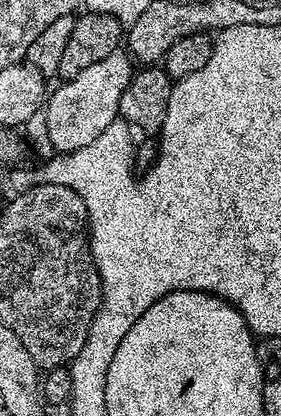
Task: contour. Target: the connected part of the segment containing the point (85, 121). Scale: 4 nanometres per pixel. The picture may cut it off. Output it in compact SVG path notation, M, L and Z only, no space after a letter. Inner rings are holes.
M117 52L106 56L106 60L98 60L98 64L90 64L90 68L78 72L78 76L61 81L61 86L47 95L42 110L49 144L63 152L75 152L84 146L95 147L96 141L108 134L110 124L117 121L122 92L126 92L133 73L133 59L127 53Z

